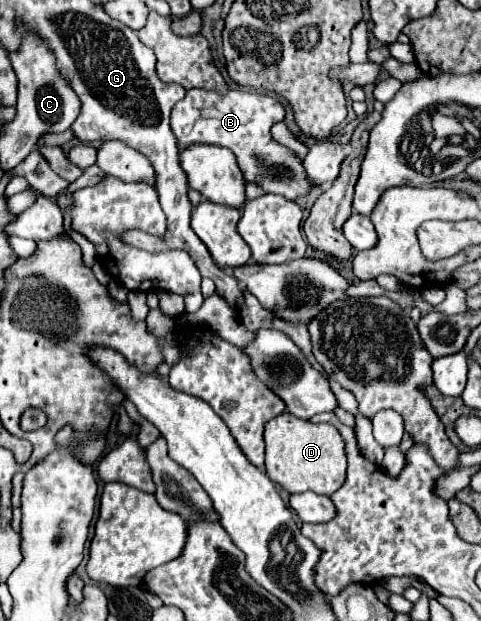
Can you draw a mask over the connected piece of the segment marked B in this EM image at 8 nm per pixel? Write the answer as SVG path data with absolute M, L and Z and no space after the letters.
M189 89L185 99L181 99L173 107L171 129L177 137L179 149L193 143L227 147L235 153L247 181L257 183L265 193L277 193L287 199L297 199L299 195L311 191L309 181L305 181L301 159L293 151L277 145L269 133L271 125L283 121L283 117L283 105L269 95L259 95L243 89L231 89L227 95L205 89Z

